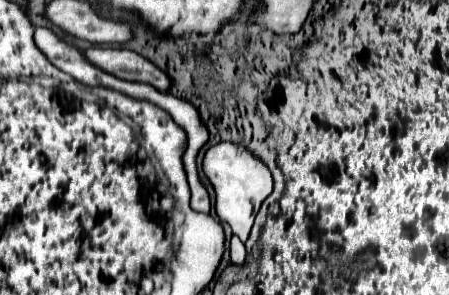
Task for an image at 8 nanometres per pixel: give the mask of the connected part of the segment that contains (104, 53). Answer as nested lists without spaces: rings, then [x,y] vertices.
[[[89,48],[87,52],[83,52],[85,58],[101,68],[107,74],[113,74],[121,80],[129,80],[129,82],[143,82],[143,84],[151,84],[153,88],[165,92],[169,88],[169,78],[149,60],[145,60],[143,56],[131,52],[131,50],[113,50],[113,48]]]

